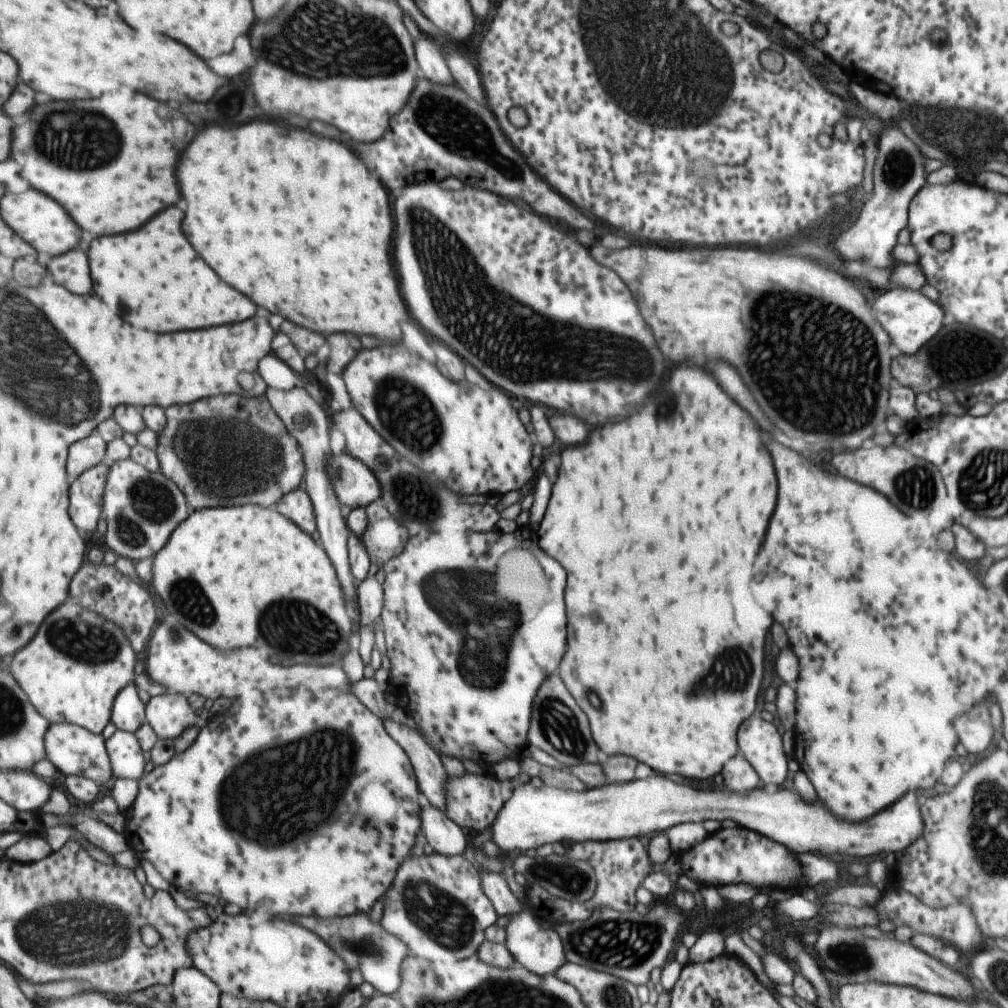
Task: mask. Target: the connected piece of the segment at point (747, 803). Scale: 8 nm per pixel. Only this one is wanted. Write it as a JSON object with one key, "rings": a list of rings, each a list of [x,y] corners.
{"rings":[[[649,776],[645,780],[633,780],[633,782],[605,783],[600,787],[593,787],[583,791],[570,791],[548,787],[541,784],[535,788],[531,783],[515,784],[511,797],[502,804],[502,809],[494,817],[491,824],[491,840],[489,845],[494,849],[494,854],[505,855],[511,852],[524,853],[529,848],[539,848],[542,844],[573,844],[578,842],[609,842],[629,838],[629,836],[643,836],[657,830],[671,828],[673,824],[681,822],[703,822],[703,820],[733,820],[749,830],[755,830],[757,834],[763,834],[789,850],[795,852],[823,852],[823,854],[847,854],[865,858],[867,854],[879,854],[879,852],[901,852],[911,842],[915,842],[923,832],[923,818],[919,814],[919,802],[915,792],[907,794],[907,798],[899,798],[891,810],[883,810],[883,814],[875,814],[875,818],[869,818],[861,824],[847,824],[837,818],[833,818],[819,802],[815,804],[803,804],[799,796],[795,796],[793,789],[771,791],[765,786],[757,786],[747,792],[733,792],[725,788],[713,787],[711,790],[693,790],[682,782],[681,786],[673,786],[671,780],[665,776]]]}

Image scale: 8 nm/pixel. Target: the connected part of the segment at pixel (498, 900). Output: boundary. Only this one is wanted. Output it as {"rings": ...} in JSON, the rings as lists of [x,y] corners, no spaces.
{"rings":[[[483,870],[483,872],[479,872],[479,875],[482,878],[483,890],[490,901],[494,903],[499,916],[513,916],[523,908],[522,902],[519,902],[509,890],[502,874]]]}

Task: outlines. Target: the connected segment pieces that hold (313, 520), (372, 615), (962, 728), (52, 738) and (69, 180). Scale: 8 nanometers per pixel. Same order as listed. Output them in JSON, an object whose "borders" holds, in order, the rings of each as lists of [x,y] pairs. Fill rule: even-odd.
{"borders":[[[[306,489],[285,494],[276,507],[281,514],[302,527],[307,534],[313,534],[315,530],[318,530],[316,508]]],[[[366,578],[358,585],[359,602],[357,602],[357,621],[359,628],[373,624],[380,618],[380,610],[383,602],[382,585],[374,578]]],[[[979,704],[979,706],[975,706],[975,710],[963,714],[963,718],[957,718],[953,722],[953,728],[955,728],[958,742],[971,754],[984,751],[993,736],[989,714],[983,704]]],[[[51,722],[51,728],[45,736],[49,762],[65,776],[82,776],[95,779],[100,785],[109,782],[114,777],[111,766],[110,751],[107,750],[106,739],[102,735],[93,734],[91,730],[73,723]]],[[[127,88],[107,92],[97,100],[35,106],[29,112],[29,122],[15,124],[15,154],[11,158],[21,166],[21,177],[31,188],[55,198],[83,226],[83,232],[123,234],[137,230],[163,208],[181,200],[175,164],[195,134],[193,122],[179,110]]]]}

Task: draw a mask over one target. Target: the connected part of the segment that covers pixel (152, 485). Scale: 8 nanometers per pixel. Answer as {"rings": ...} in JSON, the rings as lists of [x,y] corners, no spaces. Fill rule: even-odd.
{"rings":[[[129,457],[111,465],[102,514],[107,524],[105,545],[117,556],[137,562],[157,556],[169,544],[175,529],[187,520],[189,504],[187,495],[161,470],[151,472]]]}

